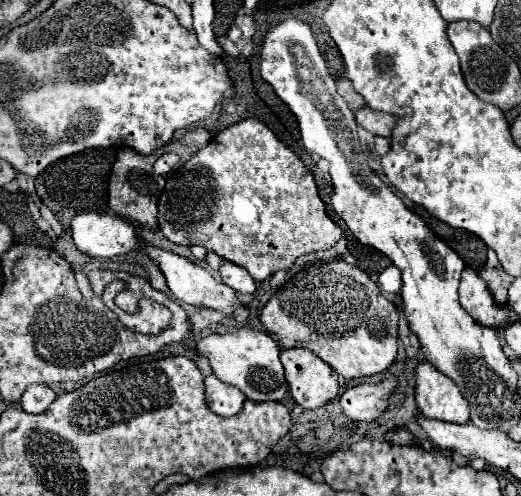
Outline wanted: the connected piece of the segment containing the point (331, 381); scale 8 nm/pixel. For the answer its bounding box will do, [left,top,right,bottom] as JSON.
[280,349,340,409]

